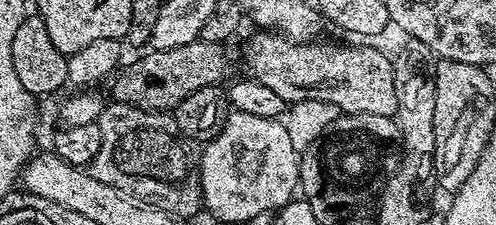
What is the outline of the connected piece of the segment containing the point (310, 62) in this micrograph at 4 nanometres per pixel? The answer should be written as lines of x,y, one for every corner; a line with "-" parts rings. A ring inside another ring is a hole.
257,32
257,35
250,40
245,46
245,66
248,77
259,80
259,84
267,84
267,88
272,88
278,96
283,96
286,104
294,102
302,102
303,100
323,100
335,104
338,111
342,115
353,114
349,116
385,116
387,118
394,117
397,113
397,101
395,100
395,80
393,79
393,63
390,55
384,54
381,50
376,50
375,47
369,46
373,44
361,44
365,46
336,46
333,42
321,42
322,40
314,40
312,42
294,42
291,38
286,38
285,35
276,32

